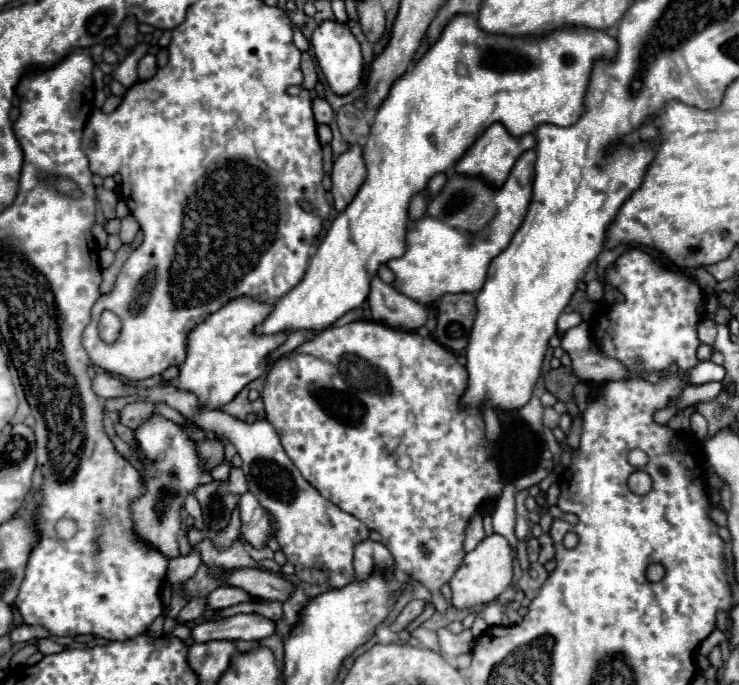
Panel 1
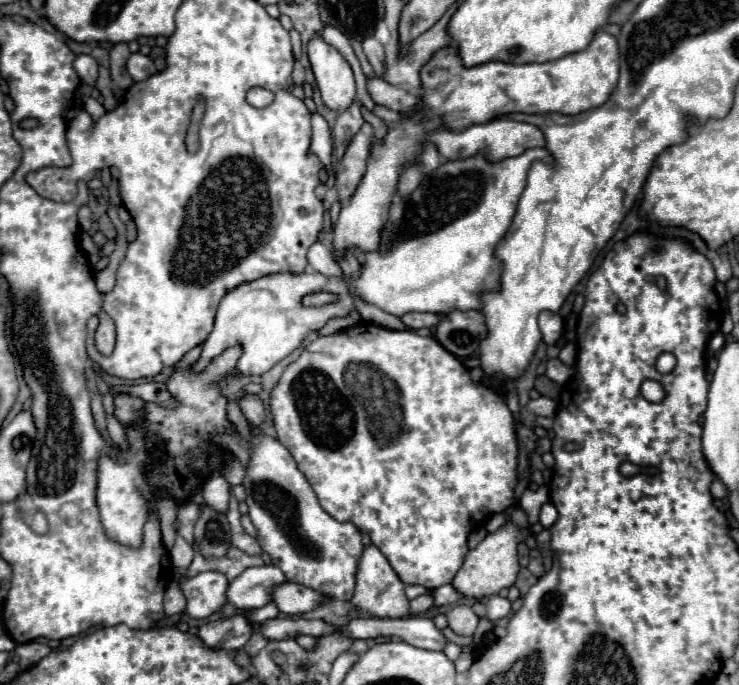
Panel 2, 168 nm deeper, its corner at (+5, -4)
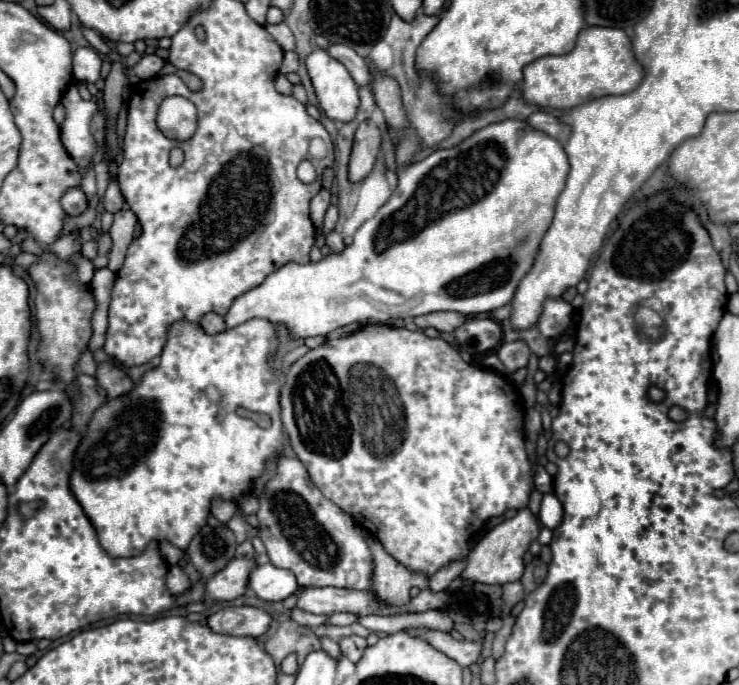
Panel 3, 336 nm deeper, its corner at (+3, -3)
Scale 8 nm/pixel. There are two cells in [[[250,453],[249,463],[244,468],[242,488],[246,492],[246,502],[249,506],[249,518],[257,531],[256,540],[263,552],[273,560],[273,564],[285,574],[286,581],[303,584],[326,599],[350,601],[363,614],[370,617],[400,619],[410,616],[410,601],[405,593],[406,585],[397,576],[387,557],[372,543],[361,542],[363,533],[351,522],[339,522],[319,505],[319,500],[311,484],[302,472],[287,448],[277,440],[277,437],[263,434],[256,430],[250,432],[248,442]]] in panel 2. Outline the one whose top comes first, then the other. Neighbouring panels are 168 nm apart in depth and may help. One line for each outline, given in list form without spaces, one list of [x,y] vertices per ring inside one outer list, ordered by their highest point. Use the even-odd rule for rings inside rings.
[[[256,430],[250,432],[248,442],[250,453],[249,463],[244,468],[242,488],[246,492],[246,502],[249,506],[249,518],[257,531],[256,540],[263,552],[266,552],[273,560],[273,564],[285,574],[286,581],[303,584],[319,594],[326,596],[326,599],[336,598],[337,600],[350,601],[353,598],[356,587],[356,572],[365,540],[363,533],[351,522],[339,522],[319,505],[319,500],[311,484],[302,472],[287,448],[277,440],[277,437],[263,434]]]
[[[372,543],[365,544],[356,572],[356,587],[350,602],[370,617],[400,619],[410,616],[410,601],[405,593],[406,585],[397,576],[387,557]]]

